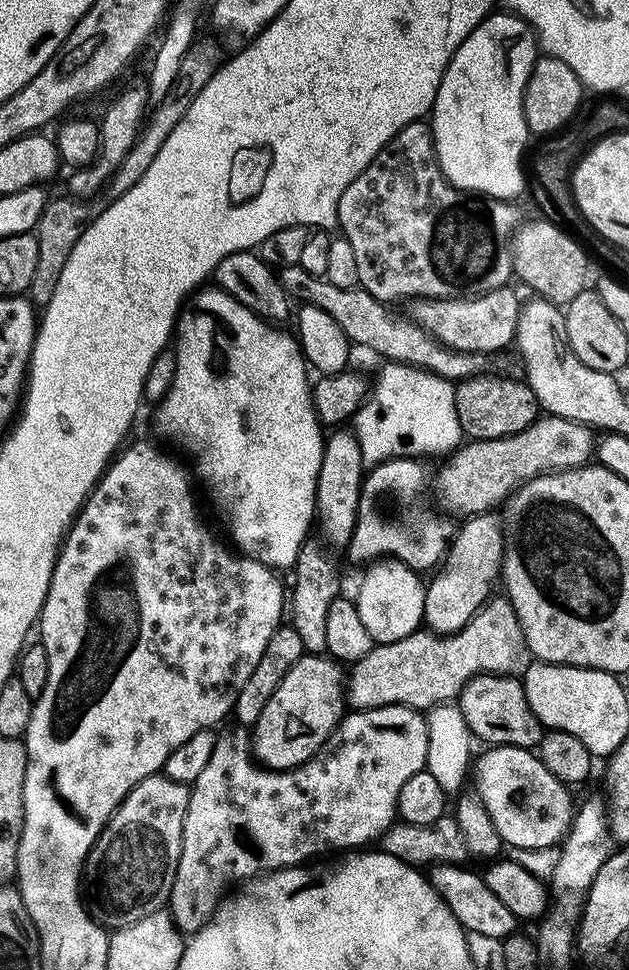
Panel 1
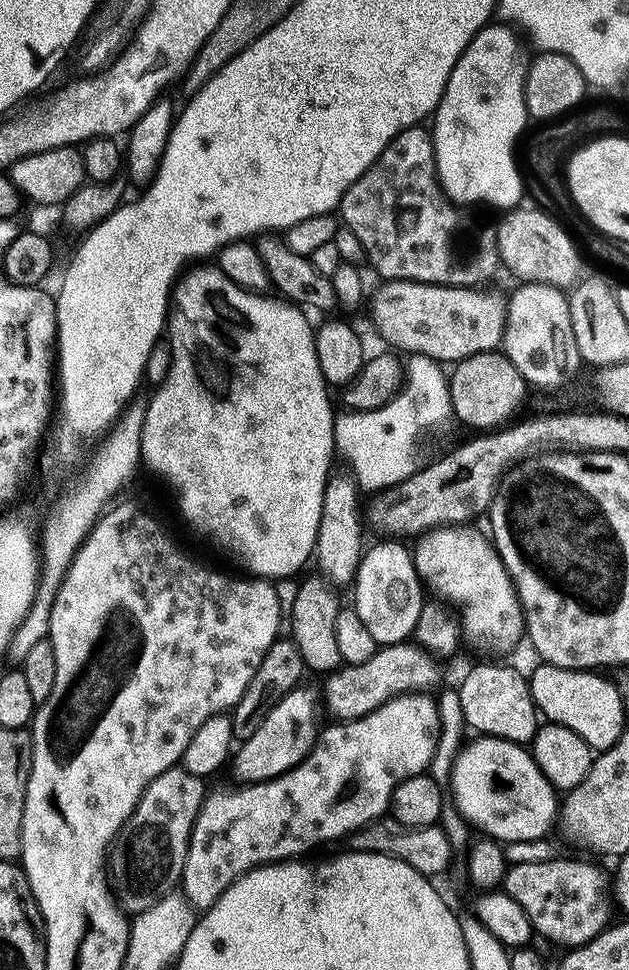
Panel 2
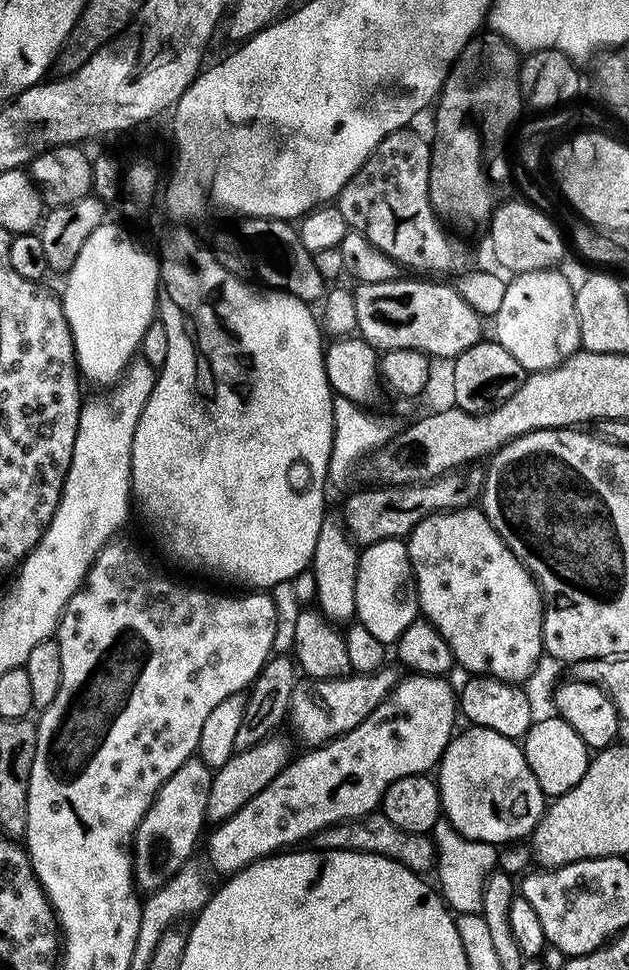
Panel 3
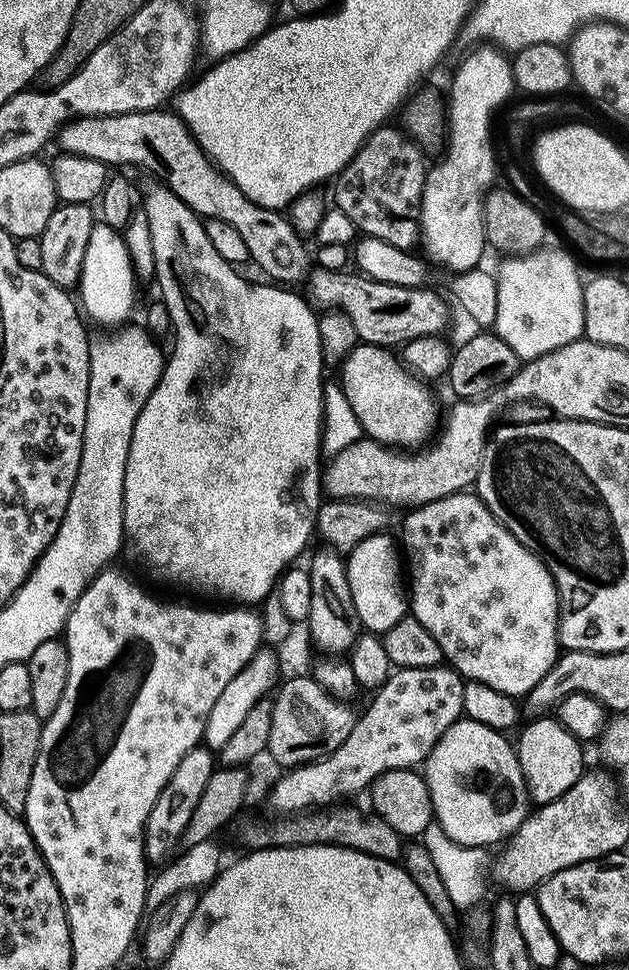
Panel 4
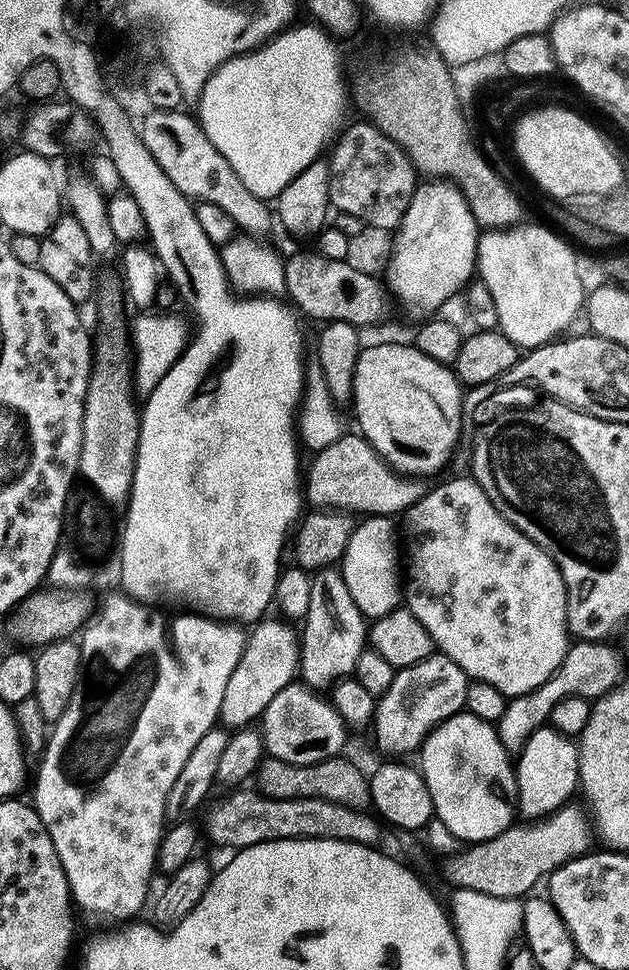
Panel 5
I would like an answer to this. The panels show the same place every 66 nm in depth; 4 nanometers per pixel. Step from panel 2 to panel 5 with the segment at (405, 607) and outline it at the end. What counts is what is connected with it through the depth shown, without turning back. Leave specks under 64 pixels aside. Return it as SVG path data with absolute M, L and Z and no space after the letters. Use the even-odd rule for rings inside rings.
M370 516L352 529L352 537L344 551L342 571L350 598L358 602L358 610L365 618L390 614L402 604L402 560L396 557L398 528L387 516Z

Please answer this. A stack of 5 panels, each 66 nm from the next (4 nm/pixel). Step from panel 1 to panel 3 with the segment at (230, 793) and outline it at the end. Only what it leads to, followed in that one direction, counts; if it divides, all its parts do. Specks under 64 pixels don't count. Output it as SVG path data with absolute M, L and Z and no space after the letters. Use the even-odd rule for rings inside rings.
M408 674L397 683L392 693L379 704L354 730L334 738L328 744L305 751L305 756L293 759L246 806L215 825L207 833L208 860L216 872L231 874L240 872L254 860L262 860L281 850L291 849L299 840L315 837L326 826L340 824L344 820L358 820L381 807L384 791L398 780L407 776L422 776L431 773L440 763L440 756L451 742L458 725L458 692L451 688L442 676Z

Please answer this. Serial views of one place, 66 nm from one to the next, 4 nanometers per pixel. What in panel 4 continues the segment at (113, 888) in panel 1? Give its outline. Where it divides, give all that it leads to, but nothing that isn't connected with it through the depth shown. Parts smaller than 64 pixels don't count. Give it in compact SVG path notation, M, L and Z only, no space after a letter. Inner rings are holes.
M207 746L191 748L178 762L178 770L170 774L170 782L158 794L158 802L154 802L148 823L144 828L144 854L152 866L163 866L173 859L178 852L178 841L183 837L184 831L190 826L190 818L194 818L194 809L198 806L198 798L206 790L206 782L210 782L213 772L218 767L217 757L213 749Z

